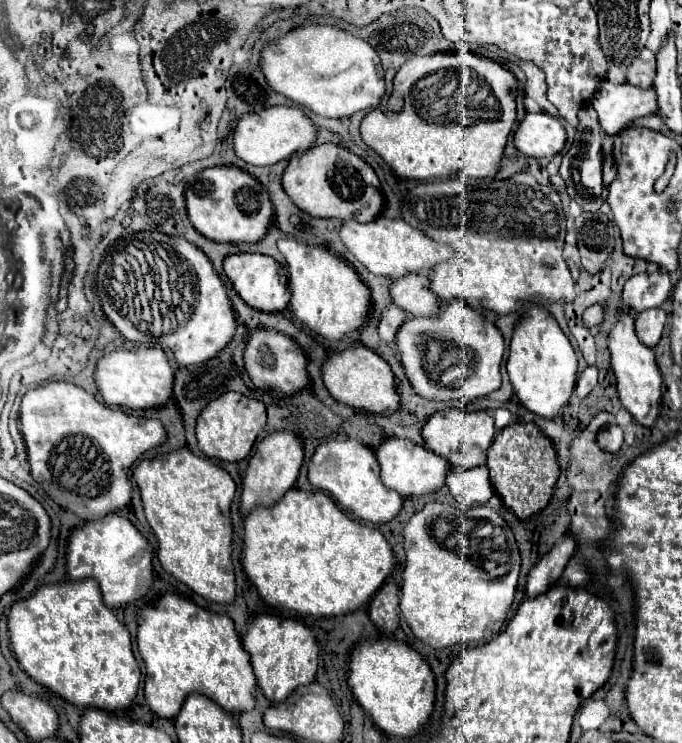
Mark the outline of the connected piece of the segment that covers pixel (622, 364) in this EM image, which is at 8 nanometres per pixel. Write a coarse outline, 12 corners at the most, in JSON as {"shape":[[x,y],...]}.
{"shape":[[618,312],[608,332],[618,398],[652,426],[662,378],[636,320]]}

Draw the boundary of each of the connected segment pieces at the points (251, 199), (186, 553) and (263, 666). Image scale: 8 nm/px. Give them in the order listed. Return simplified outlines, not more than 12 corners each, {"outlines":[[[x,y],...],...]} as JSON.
{"outlines":[[[236,166],[186,184],[194,228],[258,242],[272,224],[264,186]],[[184,446],[132,476],[162,568],[232,602],[230,474]],[[256,616],[242,640],[270,702],[310,684],[318,642],[298,620]]]}

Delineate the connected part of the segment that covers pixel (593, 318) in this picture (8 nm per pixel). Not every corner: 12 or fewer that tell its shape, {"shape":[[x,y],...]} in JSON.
{"shape":[[602,304],[586,308],[582,320],[588,328],[604,320]]}

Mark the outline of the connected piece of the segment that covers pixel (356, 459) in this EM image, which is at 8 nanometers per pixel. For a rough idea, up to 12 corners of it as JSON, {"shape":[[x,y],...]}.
{"shape":[[322,442],[312,486],[374,524],[390,522],[400,494],[382,484],[372,448]]}

